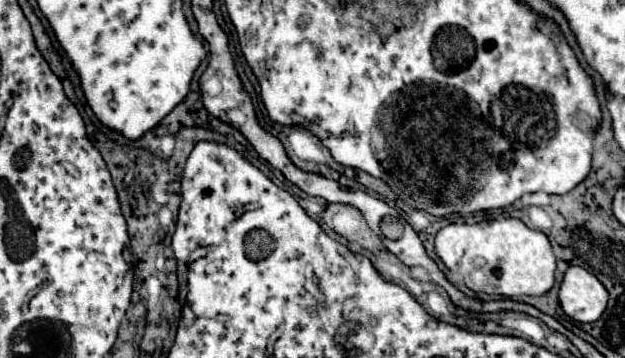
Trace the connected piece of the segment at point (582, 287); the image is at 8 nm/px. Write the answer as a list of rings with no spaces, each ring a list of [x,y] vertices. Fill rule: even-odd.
[[[570,266],[560,284],[558,297],[562,310],[576,322],[594,322],[602,316],[608,290],[602,282],[580,266]]]

